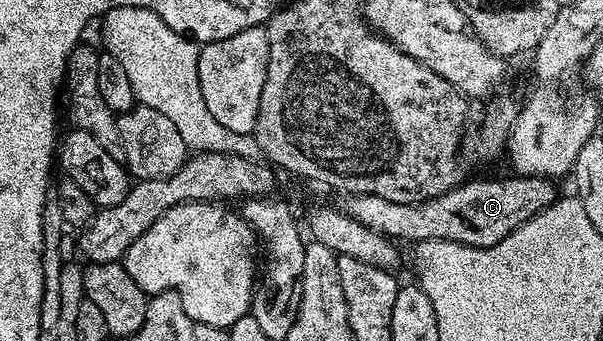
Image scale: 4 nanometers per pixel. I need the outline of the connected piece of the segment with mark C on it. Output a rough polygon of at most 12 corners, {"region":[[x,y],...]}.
{"region":[[536,175],[462,182],[424,203],[347,195],[392,240],[505,241],[557,198]]}

